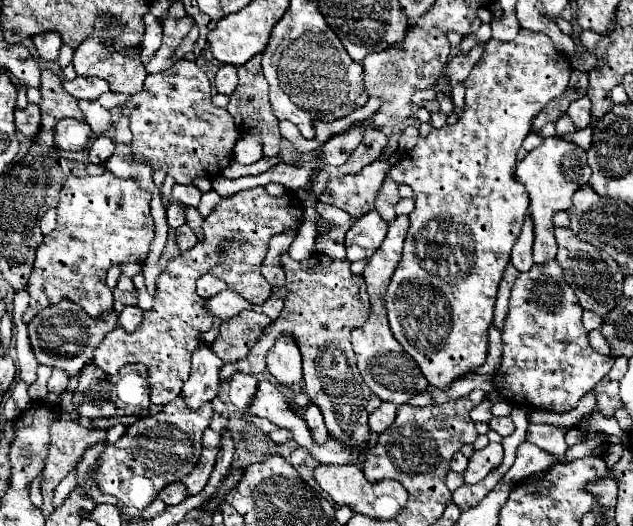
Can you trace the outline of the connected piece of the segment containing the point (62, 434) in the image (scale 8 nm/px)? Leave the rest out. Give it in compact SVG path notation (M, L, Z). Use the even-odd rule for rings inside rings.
M53 422L47 466L41 474L43 496L53 496L57 484L75 468L87 446L105 440L105 430L87 430L77 422Z

